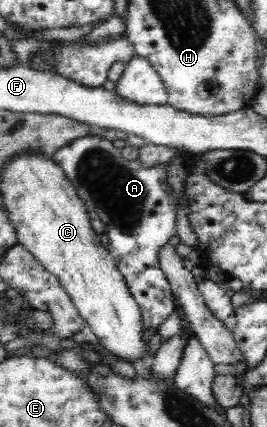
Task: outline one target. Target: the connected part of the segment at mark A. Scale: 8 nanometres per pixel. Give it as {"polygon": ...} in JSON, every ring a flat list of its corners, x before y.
{"polygon":[[93,133,75,139,68,145,57,149,53,159,59,163,60,168,70,178,76,193,82,198,87,209,94,210,102,223,106,225,103,236,105,246,109,254,116,260,116,267,124,276,124,283,128,286,132,299,136,300,136,305,140,306,141,331,154,329,156,333,159,325,173,313,172,297,174,293,157,260,158,251,169,243,171,237,177,235,176,209,172,205,172,198,168,194,170,186,166,182,168,181,167,165,145,167,138,160,127,161,121,154,120,148,116,148,109,139]]}

